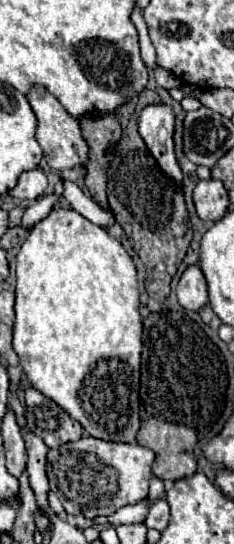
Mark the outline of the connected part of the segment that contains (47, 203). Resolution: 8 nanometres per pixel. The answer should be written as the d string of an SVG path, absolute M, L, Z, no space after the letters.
M48 194L48 196L42 196L40 200L36 200L34 204L30 204L30 206L24 210L24 216L22 216L20 226L22 226L22 228L32 228L36 222L40 222L42 218L48 216L48 212L52 210L54 204L58 204L58 200L60 200L58 194Z

